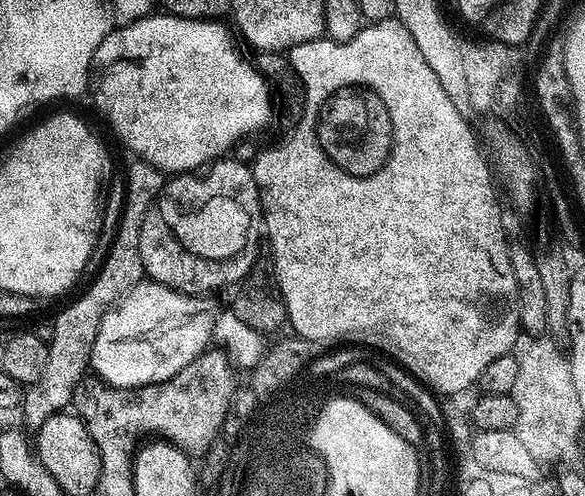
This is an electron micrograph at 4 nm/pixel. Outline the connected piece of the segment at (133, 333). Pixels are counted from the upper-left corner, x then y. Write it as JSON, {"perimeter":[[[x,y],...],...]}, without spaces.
{"perimeter":[[[143,280],[110,307],[100,320],[90,366],[102,381],[116,388],[136,388],[163,382],[184,364],[192,364],[211,345],[220,307],[210,298],[181,294],[173,285]]]}

